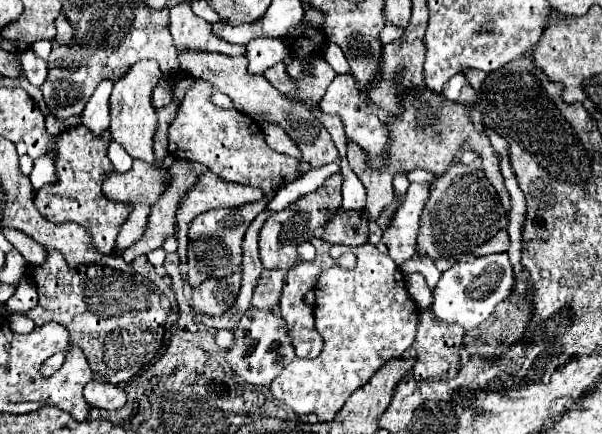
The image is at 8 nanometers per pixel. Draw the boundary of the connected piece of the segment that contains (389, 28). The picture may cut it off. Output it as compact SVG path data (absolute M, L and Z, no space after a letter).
M387 23L387 25L383 27L383 31L381 31L381 43L383 43L383 45L393 43L393 41L395 41L395 39L399 39L401 35L403 35L403 29L399 29L399 27L395 27L395 25Z

